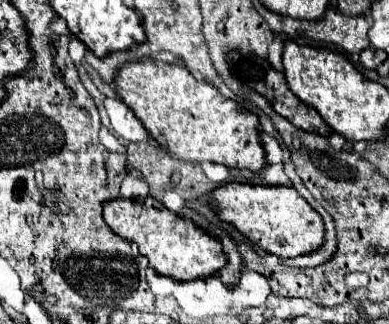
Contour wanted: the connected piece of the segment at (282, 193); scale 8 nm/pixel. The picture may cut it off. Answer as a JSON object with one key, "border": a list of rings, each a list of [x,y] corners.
{"border":[[[225,183],[213,191],[219,219],[235,225],[261,249],[289,259],[319,251],[325,237],[321,215],[295,191],[295,187],[265,187],[247,183]]]}

